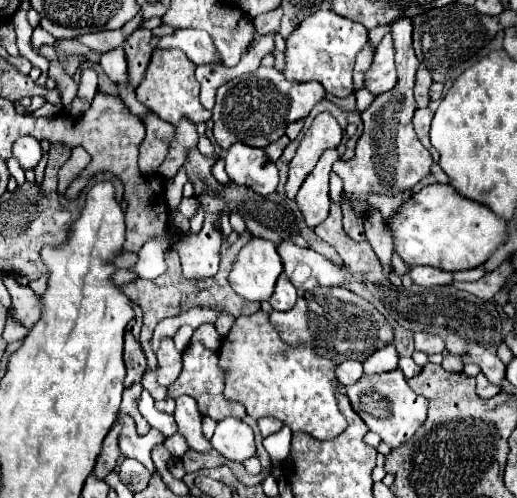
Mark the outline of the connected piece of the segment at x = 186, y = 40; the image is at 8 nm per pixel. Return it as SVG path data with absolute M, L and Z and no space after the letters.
M176 30L174 34L162 36L158 40L158 48L180 48L196 66L222 64L210 34L202 30Z

